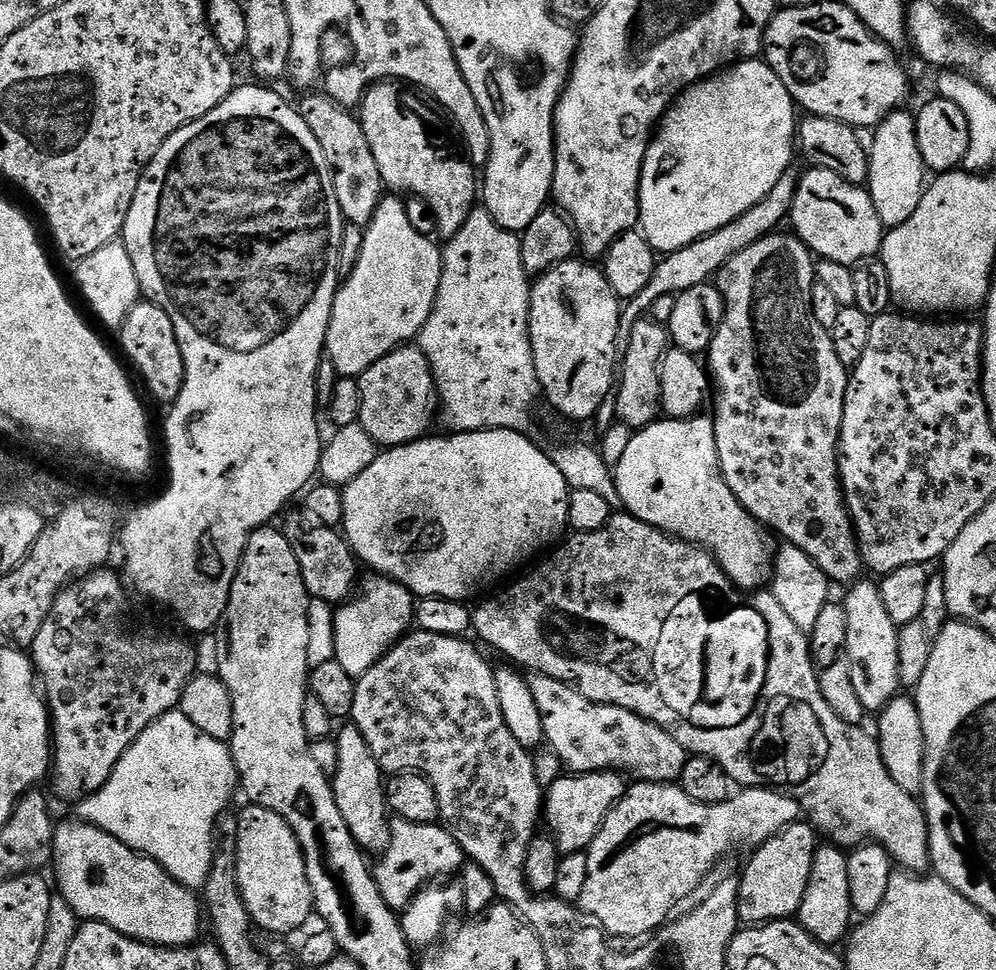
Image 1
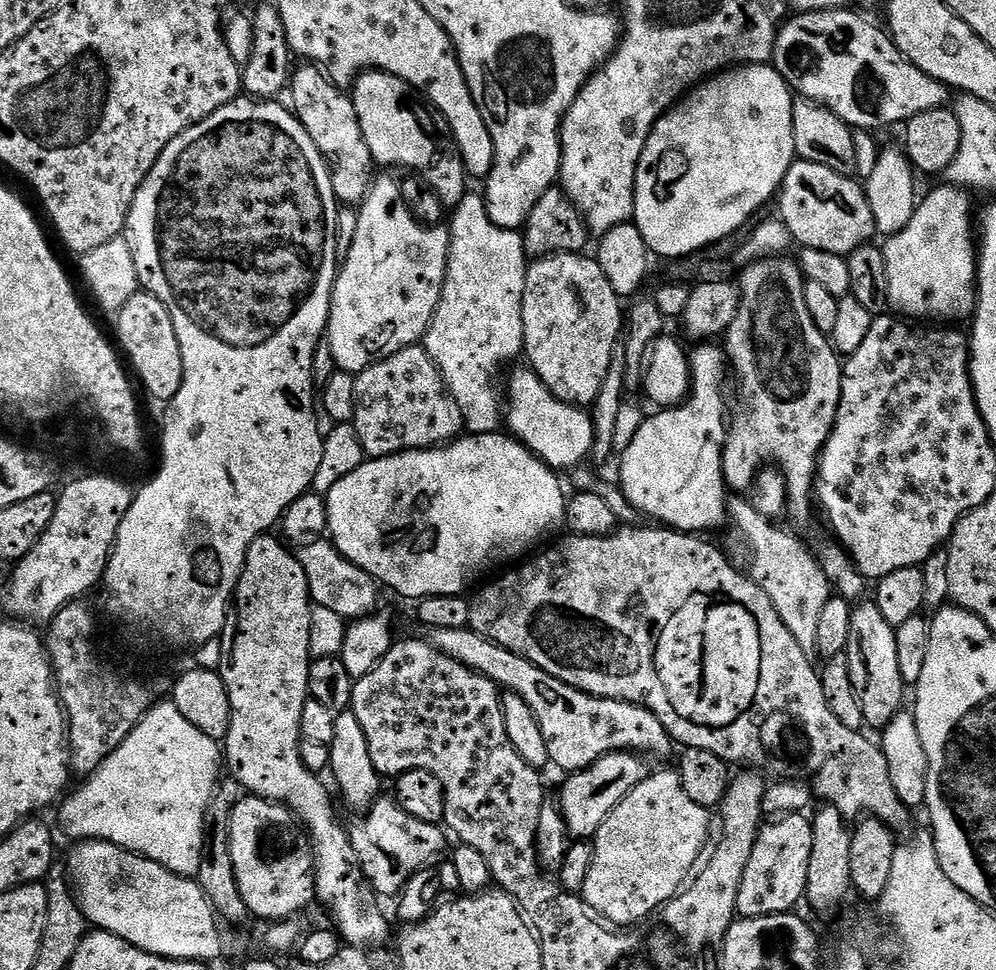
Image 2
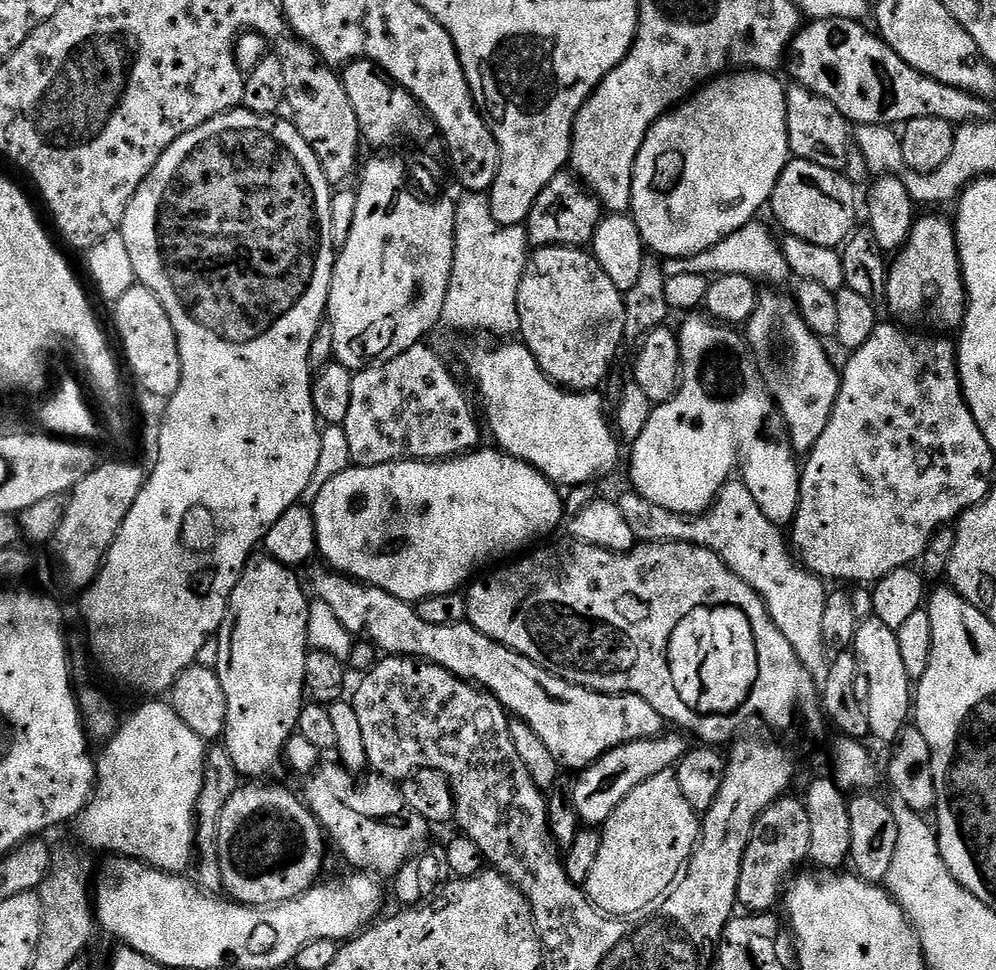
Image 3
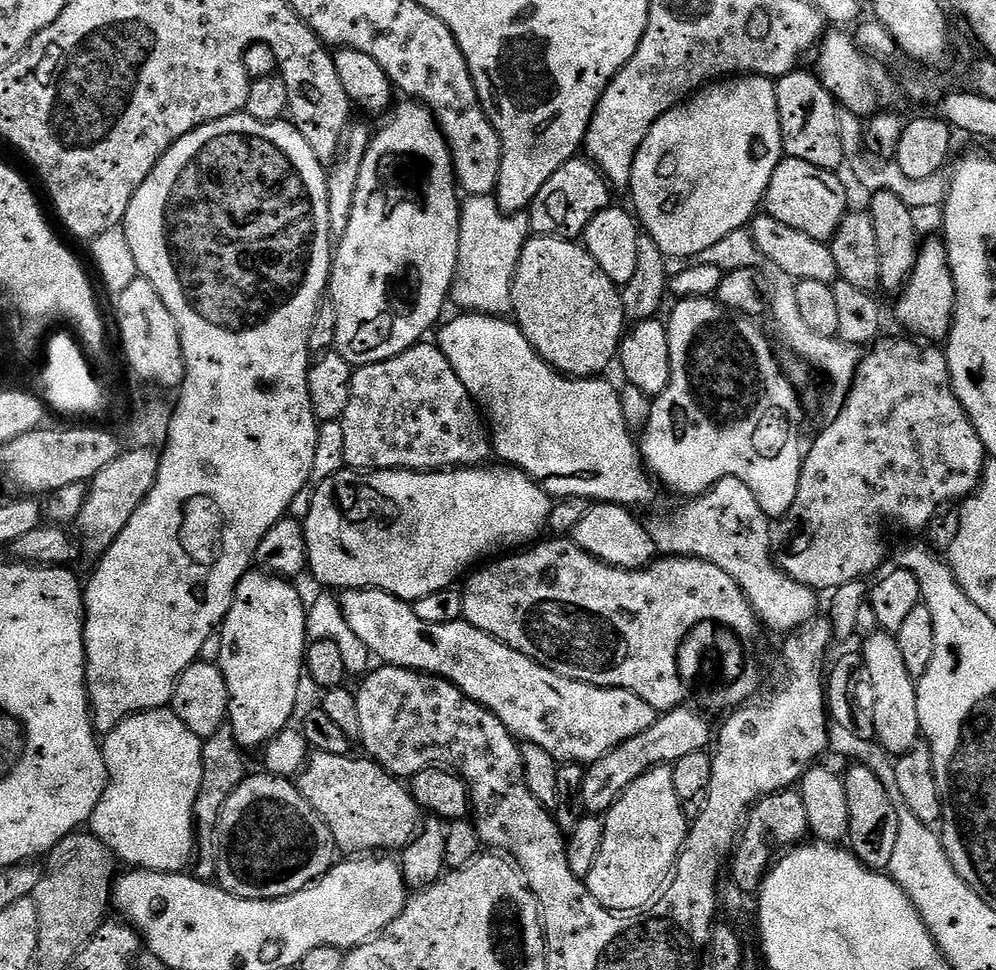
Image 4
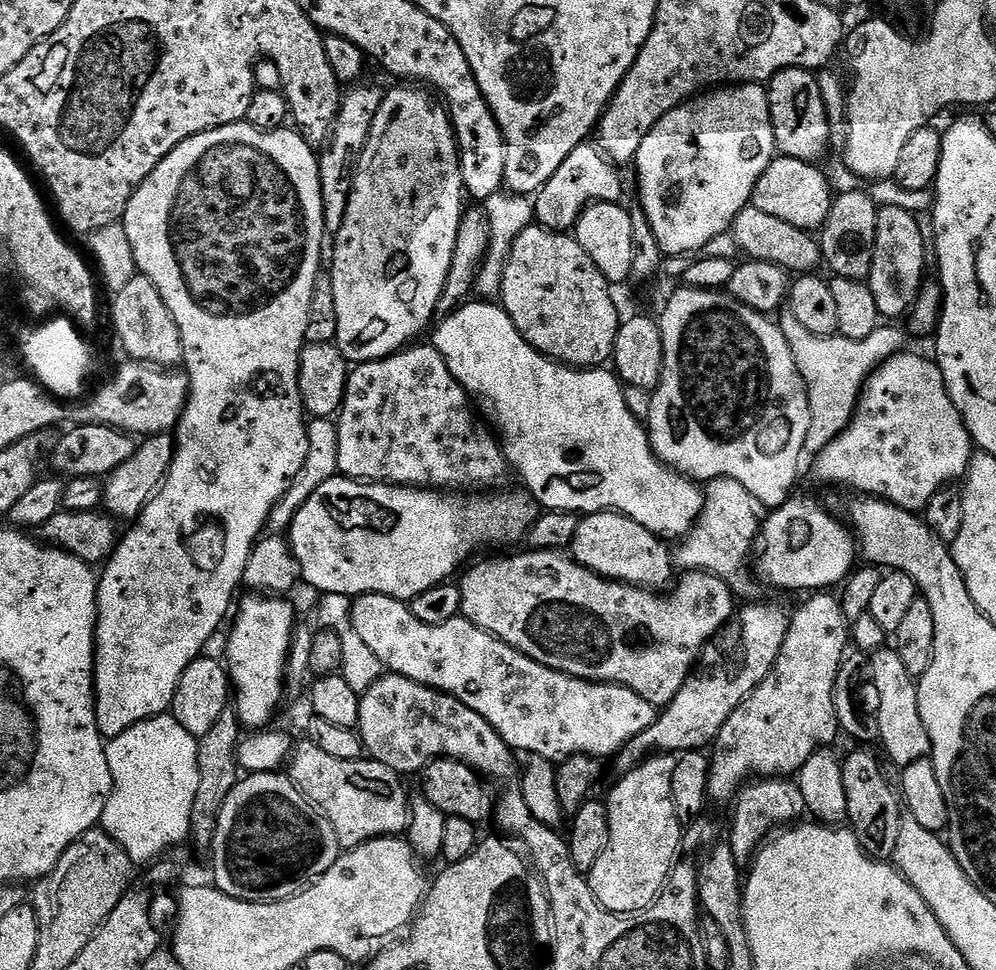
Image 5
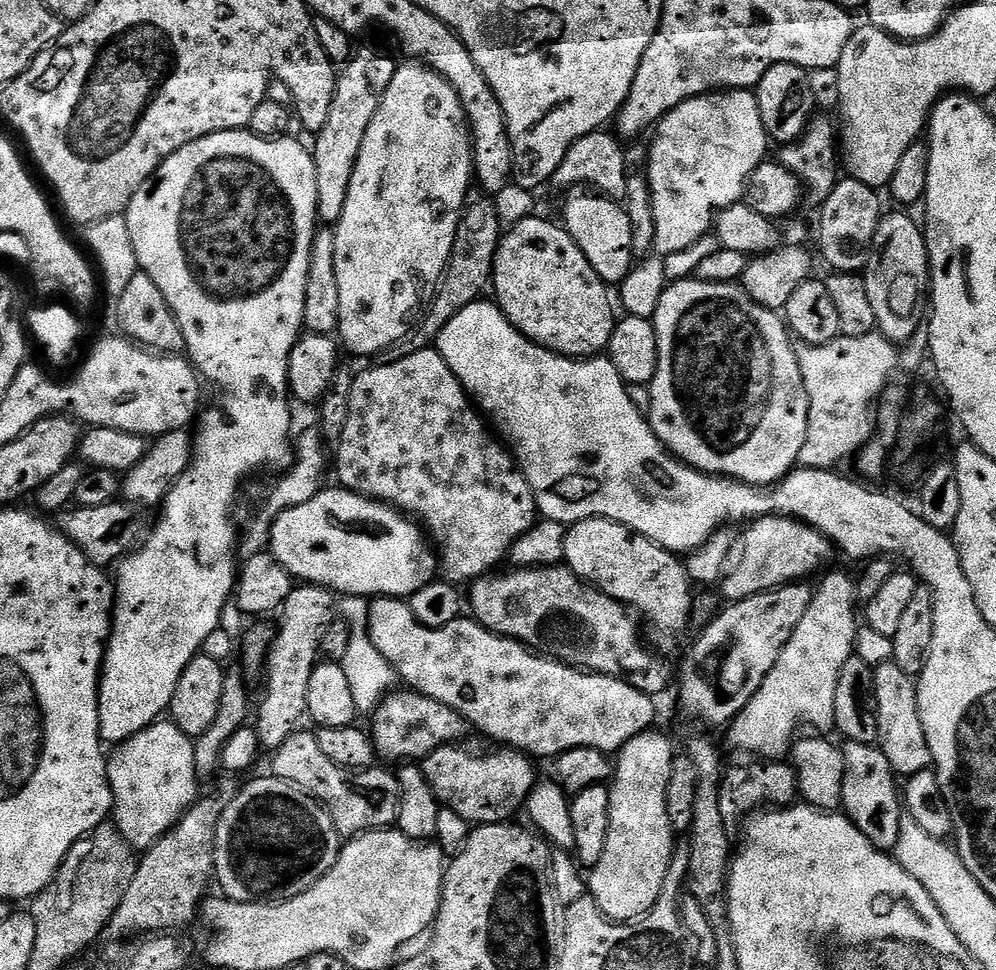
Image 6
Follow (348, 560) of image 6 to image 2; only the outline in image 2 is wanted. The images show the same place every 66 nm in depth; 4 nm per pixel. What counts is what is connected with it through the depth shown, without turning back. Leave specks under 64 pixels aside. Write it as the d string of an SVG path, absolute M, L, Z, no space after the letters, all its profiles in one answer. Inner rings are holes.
M499 431L487 432L481 436L475 434L464 434L459 438L438 448L419 448L409 452L399 452L386 458L377 460L368 458L354 474L346 474L326 493L326 507L328 509L327 535L330 537L334 547L341 552L354 566L366 570L377 585L389 588L392 592L397 592L400 596L405 596L411 602L419 602L428 596L458 596L461 595L467 586L468 580L472 580L479 574L480 568L484 568L488 563L500 564L503 560L516 562L523 552L531 553L539 540L544 540L556 527L563 525L566 520L566 495L564 488L560 485L560 480L555 471L549 468L543 460L538 459L528 447L511 435L503 434Z

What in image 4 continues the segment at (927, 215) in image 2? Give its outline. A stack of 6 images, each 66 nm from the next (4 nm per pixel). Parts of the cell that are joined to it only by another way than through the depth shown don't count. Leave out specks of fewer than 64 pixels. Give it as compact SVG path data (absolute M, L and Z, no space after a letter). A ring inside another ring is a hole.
M925 239L921 243L920 253L916 255L914 270L895 300L896 320L908 331L905 333L909 337L920 342L947 341L948 331L952 329L956 291L954 290L952 271L948 265L948 251L944 249L943 239Z

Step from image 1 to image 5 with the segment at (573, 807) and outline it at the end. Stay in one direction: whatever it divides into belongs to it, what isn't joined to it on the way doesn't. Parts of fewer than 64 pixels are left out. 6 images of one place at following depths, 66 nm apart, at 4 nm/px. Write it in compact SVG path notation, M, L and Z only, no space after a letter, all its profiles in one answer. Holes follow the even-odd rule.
M748 602L739 609L732 637L710 645L704 652L704 661L696 668L696 676L689 675L680 693L657 715L655 722L624 745L618 756L621 769L635 768L653 754L699 752L715 741L722 726L726 726L726 718L770 674L774 662L778 662L782 642L786 642L786 630L792 621L789 609L780 604L760 603Z

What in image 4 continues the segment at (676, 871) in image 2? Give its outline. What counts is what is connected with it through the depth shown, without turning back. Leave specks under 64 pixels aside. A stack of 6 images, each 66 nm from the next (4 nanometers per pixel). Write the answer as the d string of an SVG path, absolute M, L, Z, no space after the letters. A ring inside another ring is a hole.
M671 767L652 768L642 778L630 782L620 799L608 809L603 822L602 850L594 862L594 870L586 877L590 894L610 912L641 911L663 893L688 837L690 820L684 815L678 794L674 794Z

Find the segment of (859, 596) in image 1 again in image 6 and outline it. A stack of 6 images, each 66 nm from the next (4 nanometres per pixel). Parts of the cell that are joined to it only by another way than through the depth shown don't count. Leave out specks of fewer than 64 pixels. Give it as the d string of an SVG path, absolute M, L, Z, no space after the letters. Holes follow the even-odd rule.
M894 663L877 664L874 668L874 711L880 727L878 746L886 754L897 777L907 778L929 771L932 751L926 742L926 730L918 710L917 681L906 675Z

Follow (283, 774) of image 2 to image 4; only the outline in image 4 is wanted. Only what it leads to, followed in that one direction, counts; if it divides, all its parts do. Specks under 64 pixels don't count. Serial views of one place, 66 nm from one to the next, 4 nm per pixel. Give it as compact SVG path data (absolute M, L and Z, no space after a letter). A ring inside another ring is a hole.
M249 570L238 582L230 610L218 629L222 638L219 666L230 694L227 723L234 730L234 738L238 738L240 747L245 750L259 749L293 723L296 699L300 696L300 679L303 681L306 676L304 654L310 643L306 600L300 597L294 585L291 579L265 570Z

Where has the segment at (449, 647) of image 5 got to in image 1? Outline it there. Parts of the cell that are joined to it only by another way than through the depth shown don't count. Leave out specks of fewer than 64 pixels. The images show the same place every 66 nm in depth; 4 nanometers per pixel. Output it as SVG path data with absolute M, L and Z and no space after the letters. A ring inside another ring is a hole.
M304 514L301 515L289 518L286 535L292 544L294 558L298 558L306 590L311 599L339 606L353 595L354 589L357 587L356 568L358 569L358 561L356 555L352 553L352 547L348 545L347 540L335 527L318 526L315 519ZM533 675L528 680L542 713L542 726L547 747L555 752L569 773L615 770L621 774L636 772L635 779L650 784L671 784L679 781L689 753L666 730L651 724L637 712L613 704L596 704L590 698L549 676Z

